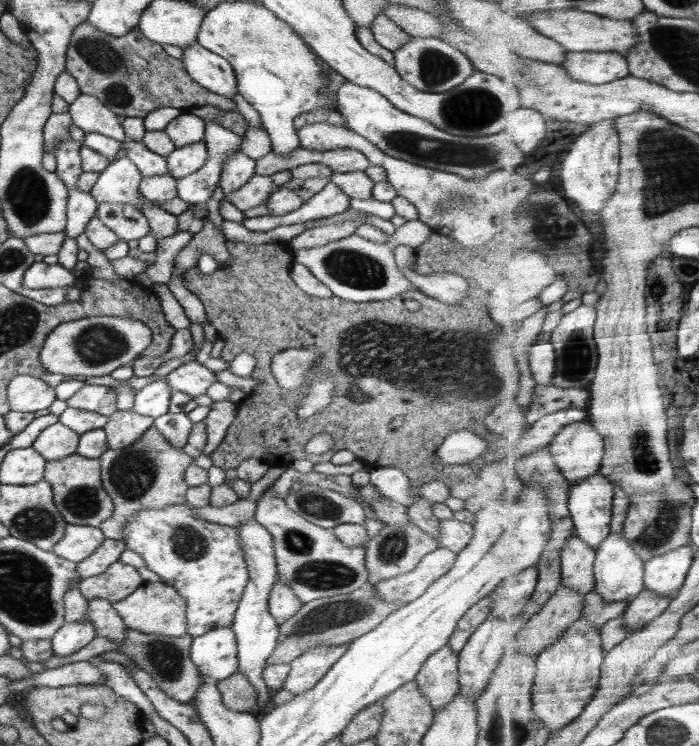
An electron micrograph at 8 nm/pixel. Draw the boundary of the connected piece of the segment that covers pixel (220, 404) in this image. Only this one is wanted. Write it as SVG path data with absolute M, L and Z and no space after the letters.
M230 399L216 401L211 404L207 417L203 420L207 430L206 451L209 454L217 450L225 437L227 428L234 422L237 413L237 403Z

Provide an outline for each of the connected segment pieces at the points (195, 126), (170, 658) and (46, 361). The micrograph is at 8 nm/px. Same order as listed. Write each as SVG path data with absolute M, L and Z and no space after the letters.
M181 112L165 126L163 131L170 137L175 148L180 148L203 140L205 122L198 116L188 112Z
M133 628L126 629L126 638L123 642L112 642L105 636L94 637L86 646L68 657L56 657L42 662L46 669L64 667L72 665L78 661L90 661L92 657L98 657L102 653L117 651L134 661L135 665L150 674L150 678L168 697L178 702L192 702L200 686L204 684L203 675L200 675L198 667L191 660L191 644L193 637L186 633L184 636L172 637L162 634L144 634Z
M92 316L82 320L74 320L58 324L44 339L40 349L39 359L47 372L87 378L91 376L106 376L120 366L130 365L142 351L146 351L153 341L152 331L140 320L118 316Z

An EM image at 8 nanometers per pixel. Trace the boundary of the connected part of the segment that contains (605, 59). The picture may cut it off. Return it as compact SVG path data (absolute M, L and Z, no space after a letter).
M572 52L562 64L576 80L592 84L608 84L631 75L629 57L619 52Z

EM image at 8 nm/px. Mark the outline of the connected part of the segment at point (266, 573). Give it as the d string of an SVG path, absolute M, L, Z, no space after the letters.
M252 517L238 526L240 544L245 554L249 579L242 598L235 610L231 629L237 640L239 671L246 676L252 688L258 694L257 706L264 711L269 701L268 687L262 679L262 671L268 666L268 658L272 656L279 637L279 626L269 611L269 596L274 583L278 580L277 562L274 556L272 535Z

